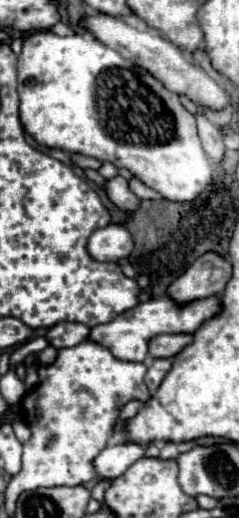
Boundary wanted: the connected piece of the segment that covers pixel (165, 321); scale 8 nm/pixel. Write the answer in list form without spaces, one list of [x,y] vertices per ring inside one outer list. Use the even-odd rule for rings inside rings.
[[[162,296],[154,298],[148,302],[140,302],[136,308],[116,316],[108,324],[98,324],[90,332],[90,340],[106,346],[116,358],[120,360],[130,360],[130,362],[144,362],[148,356],[148,340],[152,336],[164,334],[164,332],[184,332],[184,334],[194,334],[206,320],[214,318],[222,310],[220,296],[210,296],[204,300],[192,300],[186,304],[178,304],[176,300]]]

